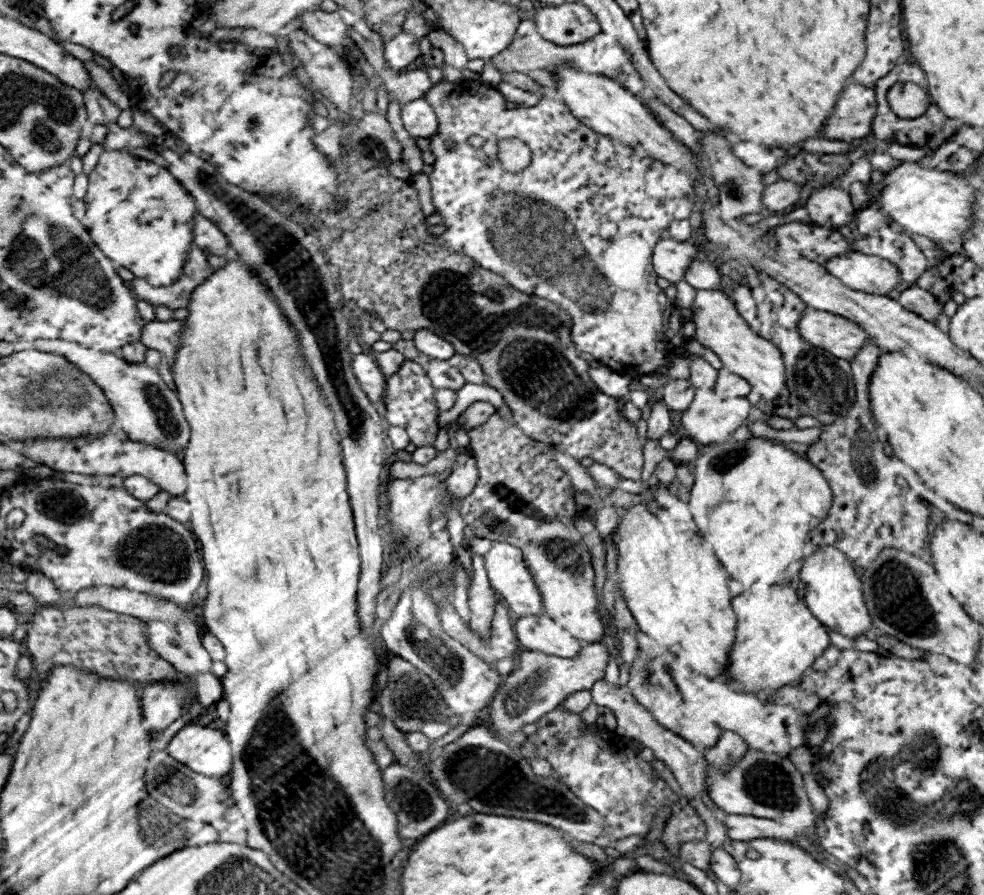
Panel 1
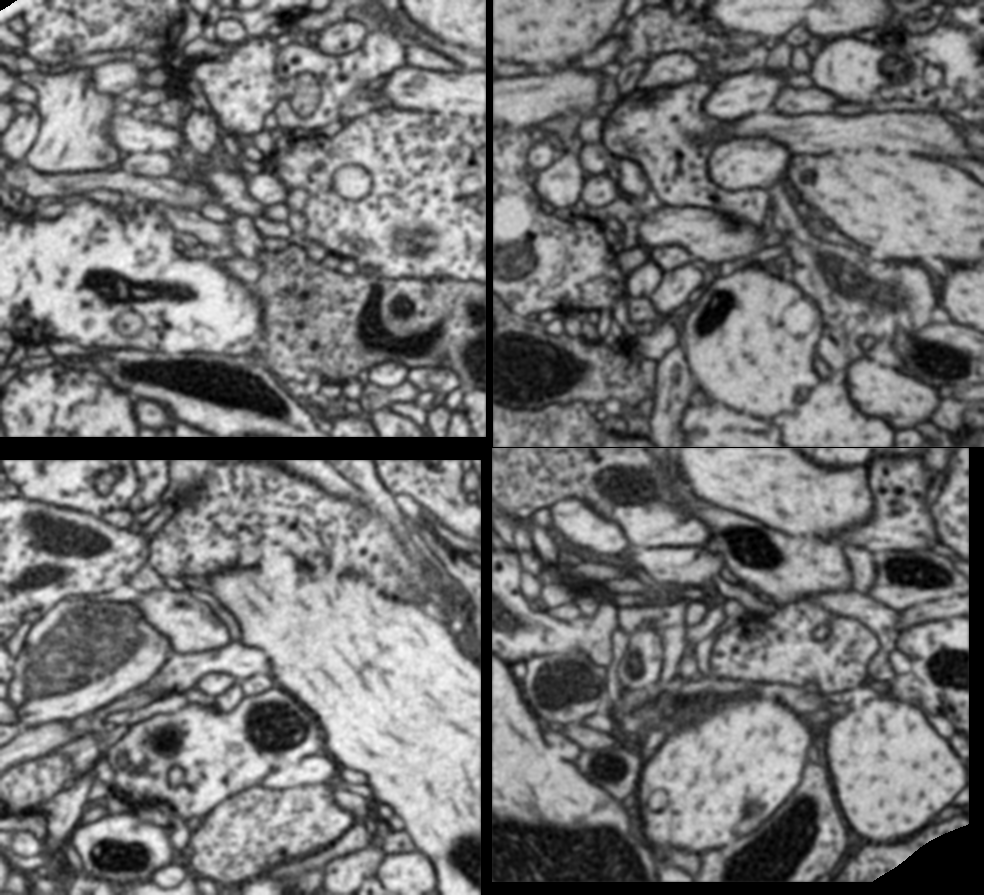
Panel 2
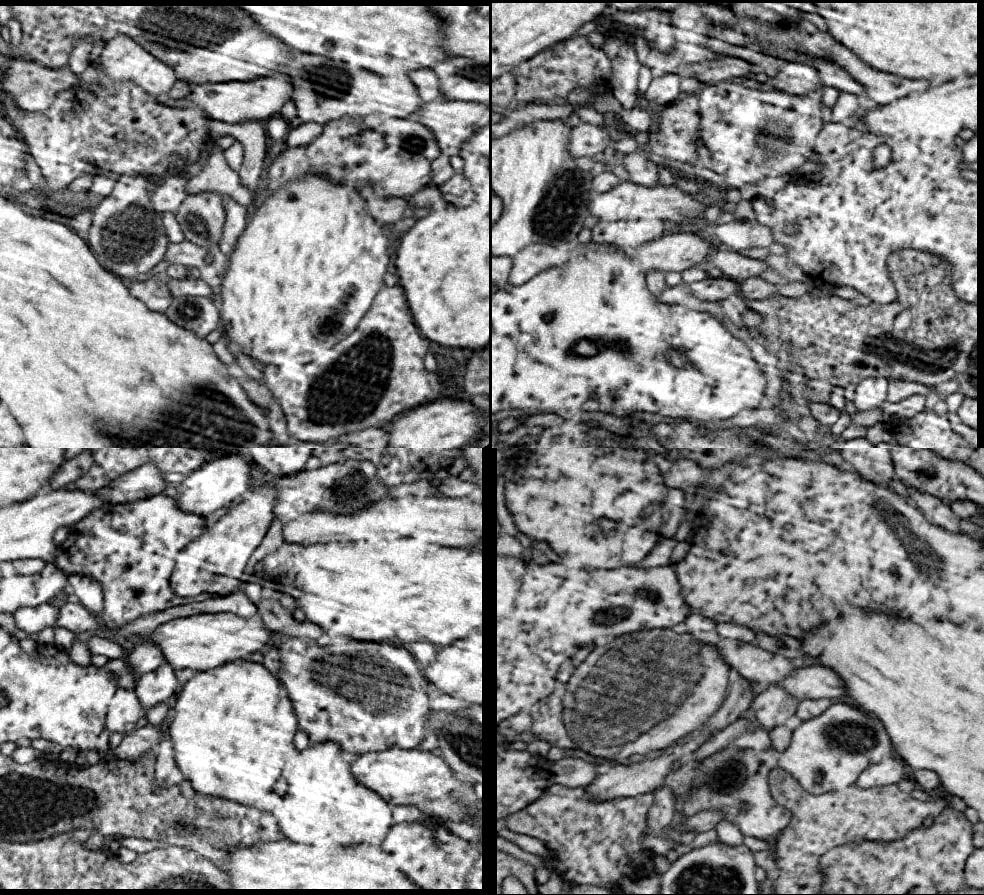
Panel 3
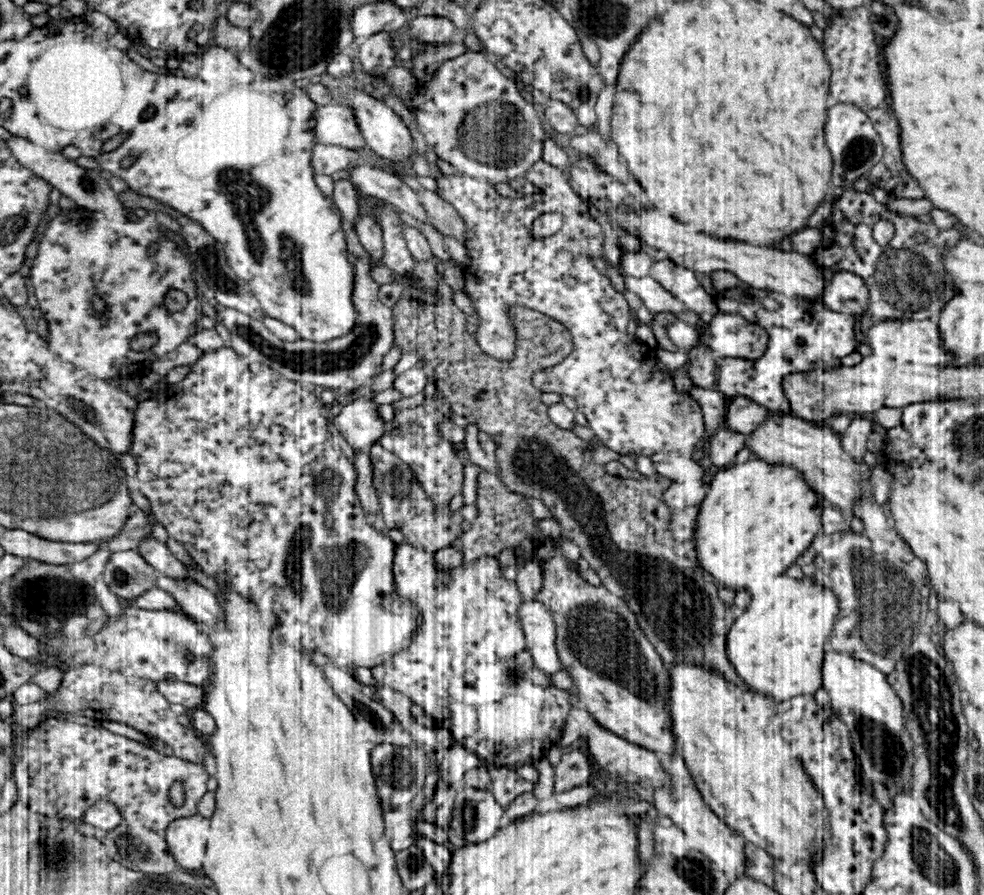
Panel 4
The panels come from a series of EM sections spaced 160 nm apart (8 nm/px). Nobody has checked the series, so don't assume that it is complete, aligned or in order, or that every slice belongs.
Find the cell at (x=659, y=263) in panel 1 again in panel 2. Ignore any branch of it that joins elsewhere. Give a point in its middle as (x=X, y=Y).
(x=559, y=186)

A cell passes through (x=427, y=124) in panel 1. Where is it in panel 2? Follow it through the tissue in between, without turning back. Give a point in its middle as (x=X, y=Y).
(x=263, y=188)

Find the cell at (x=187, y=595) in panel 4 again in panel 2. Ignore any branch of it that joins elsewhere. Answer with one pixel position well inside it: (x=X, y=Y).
(x=182, y=672)

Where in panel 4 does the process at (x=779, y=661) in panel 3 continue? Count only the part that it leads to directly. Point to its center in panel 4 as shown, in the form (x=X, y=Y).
(x=159, y=555)

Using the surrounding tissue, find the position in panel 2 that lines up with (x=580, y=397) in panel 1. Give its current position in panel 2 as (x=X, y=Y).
(x=540, y=356)

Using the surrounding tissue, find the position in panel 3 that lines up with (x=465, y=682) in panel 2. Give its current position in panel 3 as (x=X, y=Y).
(x=16, y=227)

